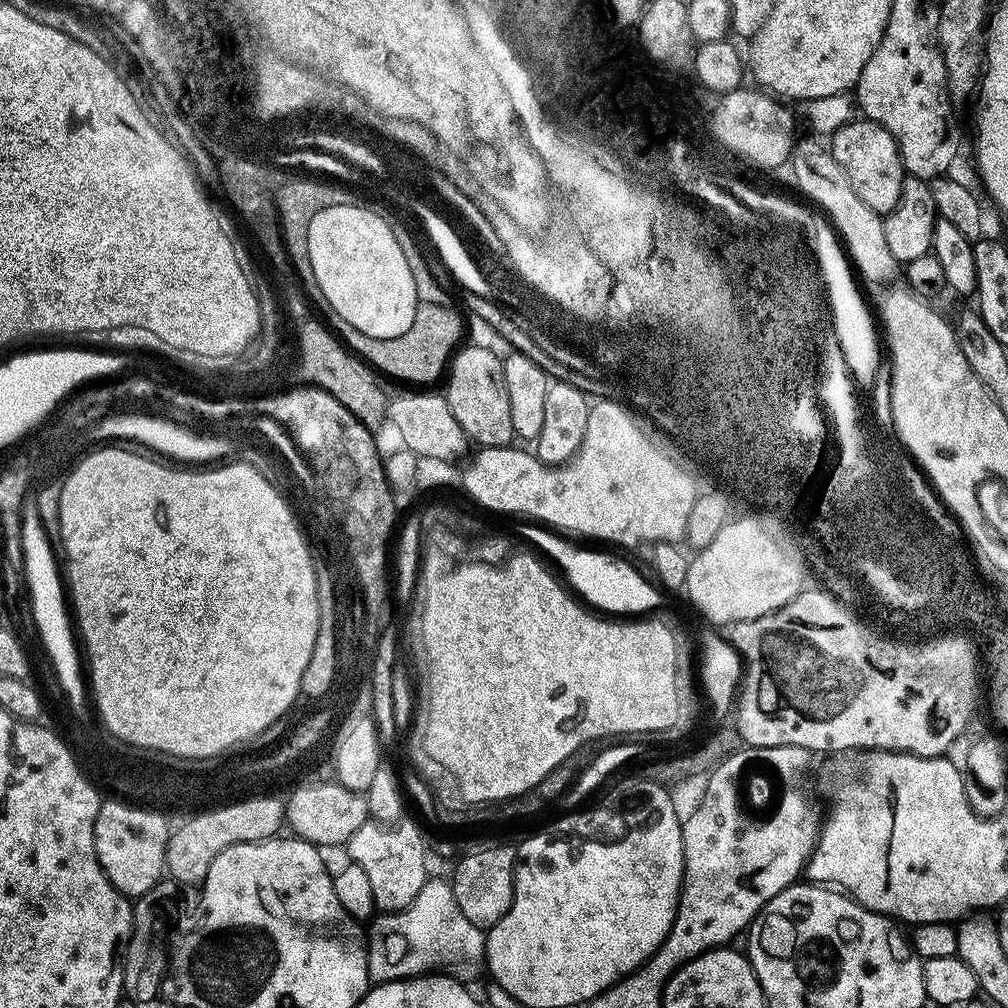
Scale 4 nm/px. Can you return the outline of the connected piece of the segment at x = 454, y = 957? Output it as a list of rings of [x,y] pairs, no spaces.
[[[429,879],[428,884],[418,895],[417,901],[409,909],[388,915],[380,914],[371,921],[372,933],[367,933],[368,978],[373,985],[396,984],[400,980],[414,980],[422,976],[439,974],[451,976],[471,984],[487,969],[488,943],[487,933],[474,926],[466,914],[462,914],[462,906],[458,906],[458,898],[454,894],[451,883],[447,879]]]

